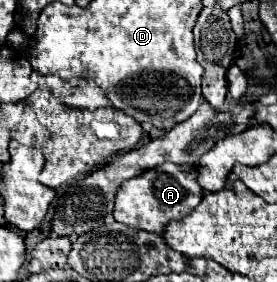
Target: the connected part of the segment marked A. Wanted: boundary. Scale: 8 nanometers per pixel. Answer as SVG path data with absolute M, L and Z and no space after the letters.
M164 162L128 182L122 182L122 186L116 192L116 204L112 214L116 222L160 234L166 222L180 220L182 216L190 214L200 204L200 200L202 200L202 190L196 182L196 170L192 170L192 166L188 164Z

